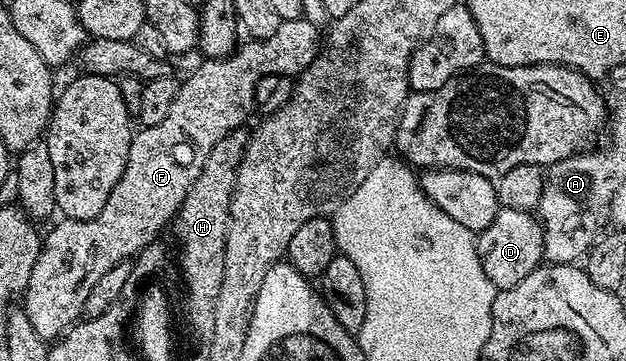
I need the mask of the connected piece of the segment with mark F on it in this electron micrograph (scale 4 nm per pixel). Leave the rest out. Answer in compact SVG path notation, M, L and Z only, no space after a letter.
M302 17L297 20L289 20L288 22L280 21L277 32L273 32L273 36L244 41L242 45L225 58L209 58L200 61L200 66L197 67L187 79L182 79L182 81L179 82L177 100L173 100L168 114L165 115L165 120L161 120L161 124L144 126L136 129L134 133L132 133L131 143L129 144L129 160L125 164L125 172L121 172L121 180L117 180L113 192L109 192L109 200L105 200L105 208L101 208L101 212L97 212L95 218L90 218L84 222L81 220L73 220L72 218L63 218L59 220L59 223L57 223L48 234L45 234L45 237L42 239L39 255L33 264L33 272L29 276L29 284L21 298L21 301L23 301L21 302L22 309L27 311L29 324L33 324L33 332L37 332L37 336L44 340L58 339L68 327L80 321L85 306L85 299L89 296L93 284L97 284L97 280L101 280L101 276L105 276L105 272L109 272L109 268L113 268L113 264L121 264L122 262L134 259L139 251L145 249L150 242L156 241L157 236L159 236L159 233L163 230L163 225L165 225L166 222L168 225L168 223L174 219L175 213L179 211L179 205L185 200L185 196L189 192L193 180L197 180L197 176L201 176L201 168L205 164L209 152L213 152L213 144L217 144L217 140L229 136L229 132L240 129L240 127L244 125L243 121L250 116L251 110L254 111L256 109L255 89L260 80L270 74L281 74L284 76L298 76L302 74L303 71L309 68L309 64L313 64L313 60L319 56L321 49L321 34L319 38L319 33L321 33L321 27L310 22L308 18Z

